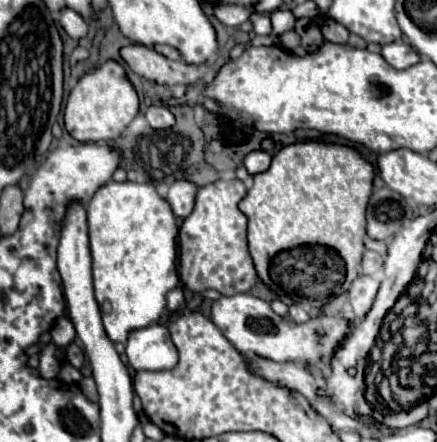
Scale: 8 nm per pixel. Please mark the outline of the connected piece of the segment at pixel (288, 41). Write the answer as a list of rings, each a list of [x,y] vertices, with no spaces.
[[[289,30],[289,32],[279,34],[279,40],[281,40],[283,48],[287,48],[287,50],[295,50],[301,44],[301,38],[299,38],[299,34],[295,30]]]

